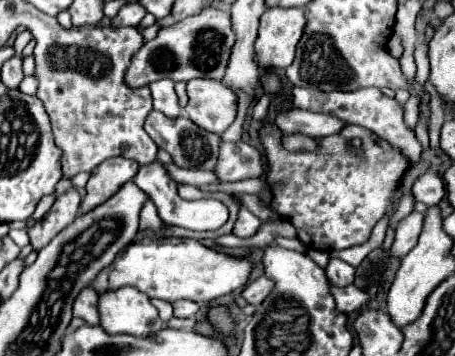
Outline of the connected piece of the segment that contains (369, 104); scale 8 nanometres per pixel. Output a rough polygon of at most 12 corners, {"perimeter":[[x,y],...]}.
{"perimeter":[[293,88],[303,110],[341,114],[411,162],[423,146],[403,120],[403,106],[379,88],[321,92]]}

